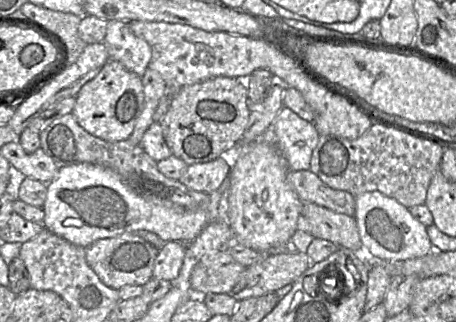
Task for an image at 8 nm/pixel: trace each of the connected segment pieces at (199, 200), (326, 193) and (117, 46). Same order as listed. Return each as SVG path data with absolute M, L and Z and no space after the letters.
M71 113L55 119L40 131L39 137L40 148L59 167L83 162L105 166L117 172L130 189L147 201L157 205L179 206L190 210L203 209L209 212L209 193L192 190L181 181L166 177L157 168L157 162L146 153L141 145L129 140L109 142L93 136L78 124Z
M310 169L289 170L288 179L302 202L314 203L336 213L354 217L355 196L347 191L330 188Z
M107 21L104 38L110 60L120 62L127 70L142 77L151 61L150 45L142 38L135 36L124 21Z

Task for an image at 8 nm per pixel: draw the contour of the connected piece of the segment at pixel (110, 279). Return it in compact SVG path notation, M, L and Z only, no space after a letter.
M132 232L98 239L85 248L88 265L105 285L116 290L125 285L146 284L153 277L154 262L158 252L156 247Z

